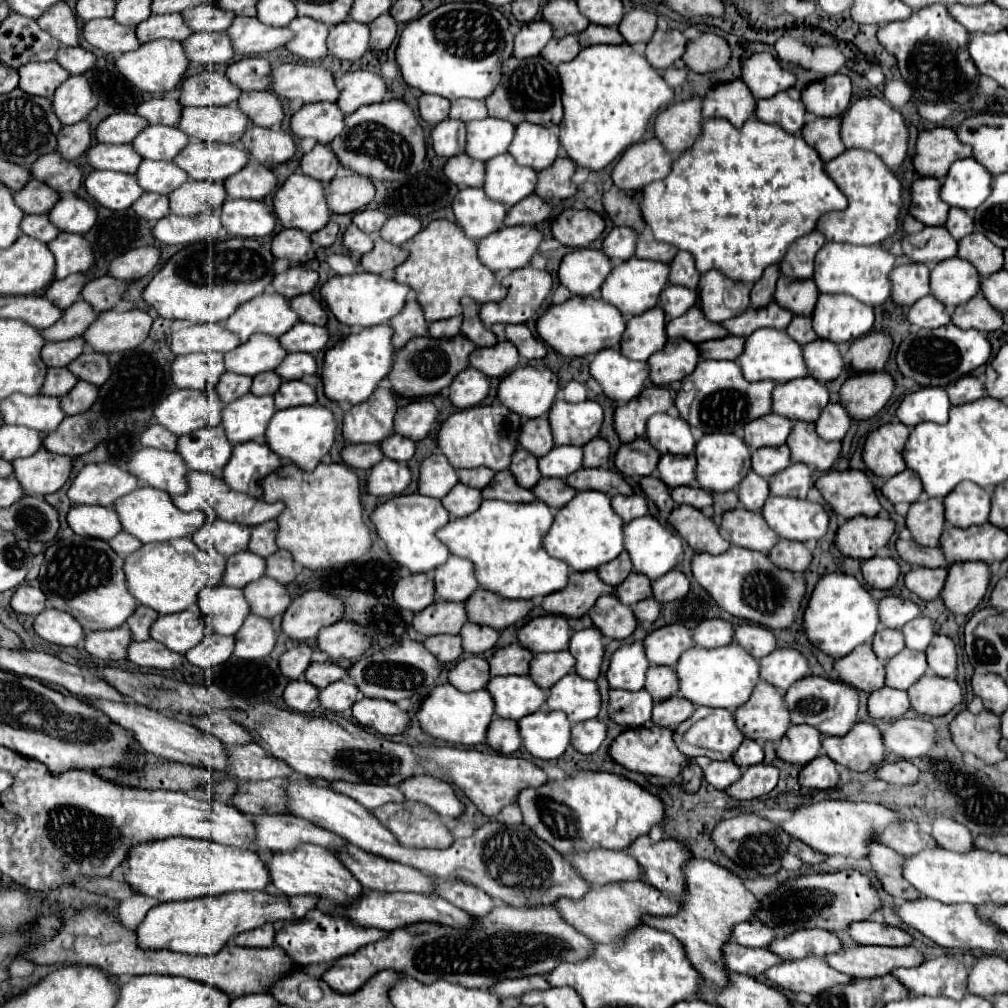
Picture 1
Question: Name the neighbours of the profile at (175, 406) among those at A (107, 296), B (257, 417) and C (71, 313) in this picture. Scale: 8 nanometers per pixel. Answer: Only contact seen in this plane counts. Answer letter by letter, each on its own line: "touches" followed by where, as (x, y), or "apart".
A: apart
B: touches (220, 414)
C: apart

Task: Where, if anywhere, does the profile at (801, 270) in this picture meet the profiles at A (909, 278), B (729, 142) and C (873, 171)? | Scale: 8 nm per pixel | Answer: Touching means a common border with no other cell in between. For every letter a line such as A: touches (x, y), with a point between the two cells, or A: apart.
A: apart
B: touches (792, 242)
C: touches (821, 233)

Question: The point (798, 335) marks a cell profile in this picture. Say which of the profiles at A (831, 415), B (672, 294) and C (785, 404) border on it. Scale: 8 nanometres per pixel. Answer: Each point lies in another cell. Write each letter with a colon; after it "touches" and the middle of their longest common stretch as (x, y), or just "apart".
A: apart
B: apart
C: apart

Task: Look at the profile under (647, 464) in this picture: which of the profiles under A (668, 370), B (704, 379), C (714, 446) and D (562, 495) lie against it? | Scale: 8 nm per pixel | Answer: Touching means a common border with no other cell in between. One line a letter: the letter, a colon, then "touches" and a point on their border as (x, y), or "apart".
A: apart
B: apart
C: apart
D: apart

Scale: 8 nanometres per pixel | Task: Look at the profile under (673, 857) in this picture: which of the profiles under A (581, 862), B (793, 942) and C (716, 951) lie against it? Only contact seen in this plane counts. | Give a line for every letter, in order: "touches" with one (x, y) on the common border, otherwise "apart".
A: touches (636, 861)
B: apart
C: touches (684, 877)

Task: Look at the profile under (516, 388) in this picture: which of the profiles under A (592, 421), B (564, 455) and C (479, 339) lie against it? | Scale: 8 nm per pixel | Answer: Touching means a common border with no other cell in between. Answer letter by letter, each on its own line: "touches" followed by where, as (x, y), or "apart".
A: touches (550, 408)
B: apart
C: apart

